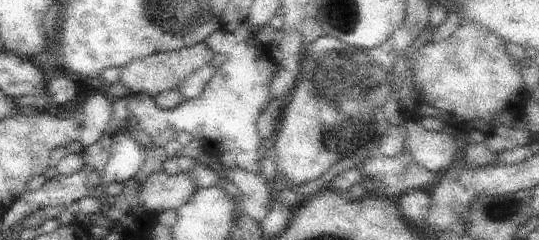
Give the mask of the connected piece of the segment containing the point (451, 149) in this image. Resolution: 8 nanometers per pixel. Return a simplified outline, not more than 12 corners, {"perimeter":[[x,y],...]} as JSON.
{"perimeter":[[403,120],[407,152],[429,172],[443,174],[461,150],[461,134],[427,132]]}

